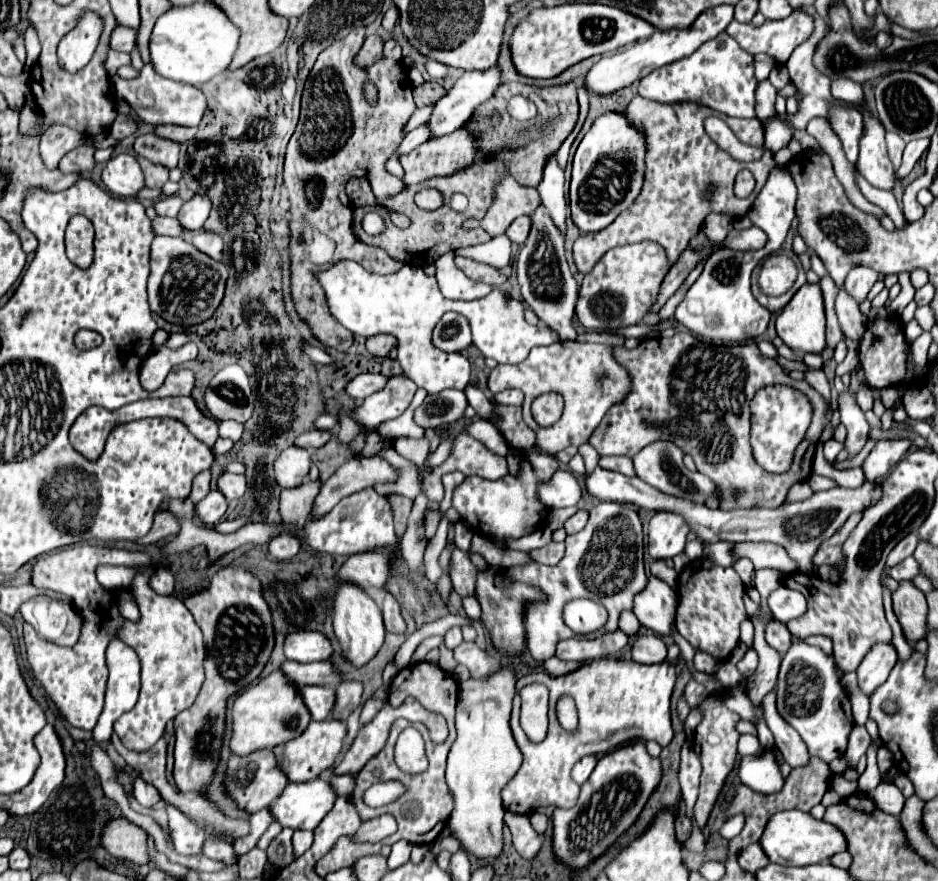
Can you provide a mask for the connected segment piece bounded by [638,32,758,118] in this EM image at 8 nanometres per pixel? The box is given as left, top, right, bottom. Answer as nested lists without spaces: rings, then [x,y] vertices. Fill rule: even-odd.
[[[726,32],[718,34],[714,40],[706,42],[678,62],[666,64],[650,72],[640,80],[640,96],[660,102],[660,104],[676,104],[676,102],[696,102],[708,106],[716,112],[736,118],[754,118],[754,98],[756,98],[758,80],[754,76],[754,58],[744,52],[734,38],[728,38]]]

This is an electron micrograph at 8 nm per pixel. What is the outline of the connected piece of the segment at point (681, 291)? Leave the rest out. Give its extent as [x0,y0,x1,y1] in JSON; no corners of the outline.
[658,263,703,323]

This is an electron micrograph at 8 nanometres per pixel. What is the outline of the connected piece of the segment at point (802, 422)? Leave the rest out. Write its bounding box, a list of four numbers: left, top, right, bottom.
[750,384,812,474]

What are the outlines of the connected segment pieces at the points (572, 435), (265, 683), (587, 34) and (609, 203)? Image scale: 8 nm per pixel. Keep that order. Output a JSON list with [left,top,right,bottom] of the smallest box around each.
[[488,342,630,454],[230,670,312,756],[512,4,654,78],[570,112,646,232]]

